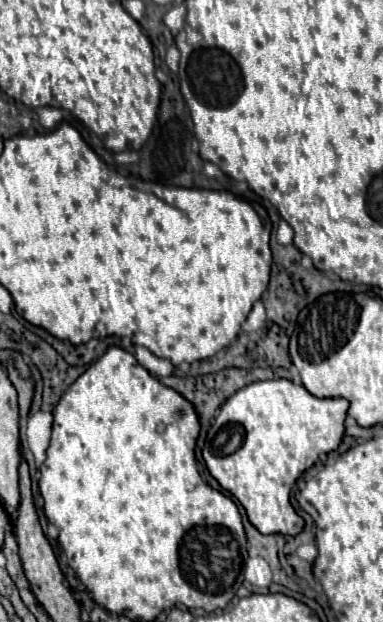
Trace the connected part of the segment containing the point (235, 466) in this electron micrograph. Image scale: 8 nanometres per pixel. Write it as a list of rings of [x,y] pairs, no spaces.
[[[261,380],[255,384],[249,384],[247,388],[241,388],[231,396],[217,418],[217,422],[209,428],[203,458],[211,472],[211,476],[229,490],[245,508],[251,524],[261,534],[289,534],[297,536],[305,520],[297,516],[295,508],[291,506],[289,494],[297,478],[315,464],[319,454],[337,450],[341,444],[343,432],[345,432],[345,416],[347,416],[349,400],[345,398],[317,398],[309,394],[303,386],[293,384],[291,380]]]

